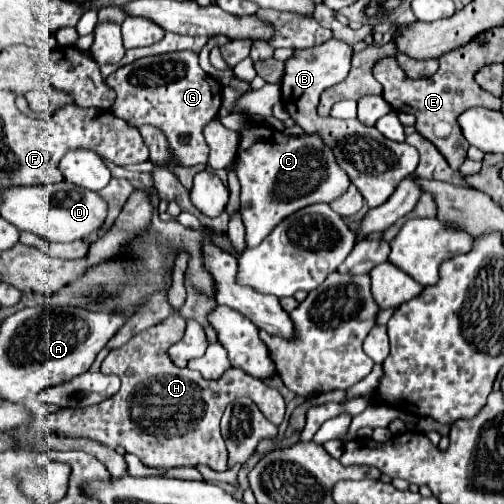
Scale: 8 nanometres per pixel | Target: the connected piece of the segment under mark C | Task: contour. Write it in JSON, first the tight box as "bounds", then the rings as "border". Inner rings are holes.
{"bounds":[234,124,350,248],"border":[[[250,124],[240,132],[234,170],[242,186],[240,200],[248,248],[258,246],[286,216],[316,202],[332,202],[350,186],[350,180],[336,164],[332,150],[324,146],[316,134],[292,138],[262,124]]]}

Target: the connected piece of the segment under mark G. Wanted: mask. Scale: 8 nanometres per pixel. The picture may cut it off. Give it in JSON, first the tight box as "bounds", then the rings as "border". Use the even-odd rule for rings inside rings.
{"bounds":[106,50,222,166],"border":[[[184,50],[166,56],[140,58],[112,72],[106,78],[106,84],[116,90],[114,112],[122,112],[114,116],[124,118],[132,126],[152,124],[164,130],[168,144],[174,150],[174,156],[182,162],[182,166],[208,162],[210,148],[204,138],[204,126],[212,118],[216,118],[222,106],[222,86],[200,68],[198,54]],[[148,102],[150,102],[150,114],[138,114],[140,110],[146,108]],[[182,136],[186,136],[184,142],[180,142]]]}

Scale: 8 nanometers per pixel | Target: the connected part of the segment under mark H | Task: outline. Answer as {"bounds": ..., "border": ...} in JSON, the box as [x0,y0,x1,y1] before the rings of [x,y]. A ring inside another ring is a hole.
{"bounds":[52,316,286,470],"border":[[[170,316],[168,320],[136,334],[122,348],[112,350],[102,362],[102,372],[120,376],[122,388],[100,404],[66,408],[70,410],[68,420],[60,418],[60,412],[54,414],[56,420],[52,422],[52,430],[60,436],[96,440],[108,448],[124,446],[126,452],[136,454],[146,466],[154,468],[208,464],[214,470],[226,470],[228,456],[220,436],[220,418],[230,400],[240,396],[252,398],[260,412],[280,426],[286,402],[276,388],[270,388],[262,380],[256,380],[236,368],[228,368],[218,380],[206,380],[196,370],[172,364],[168,358],[168,346],[178,342],[176,320],[182,318]]]}

